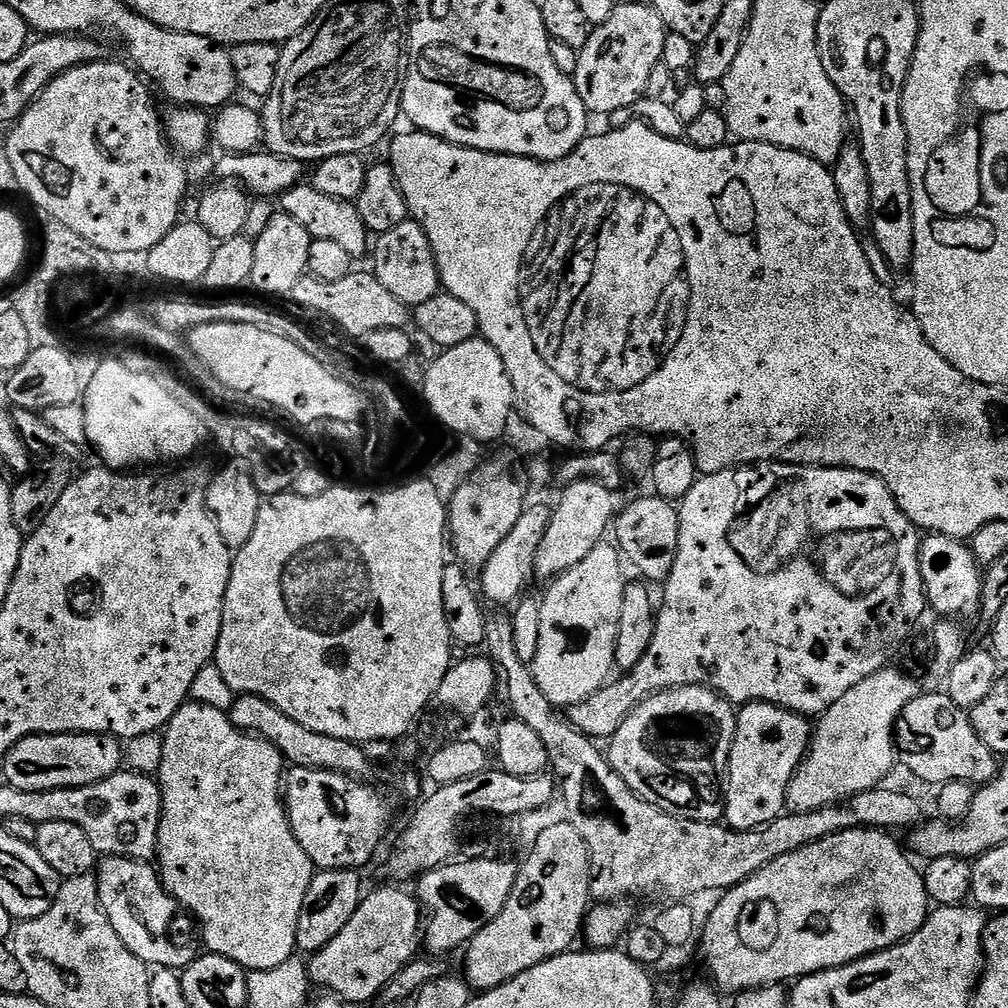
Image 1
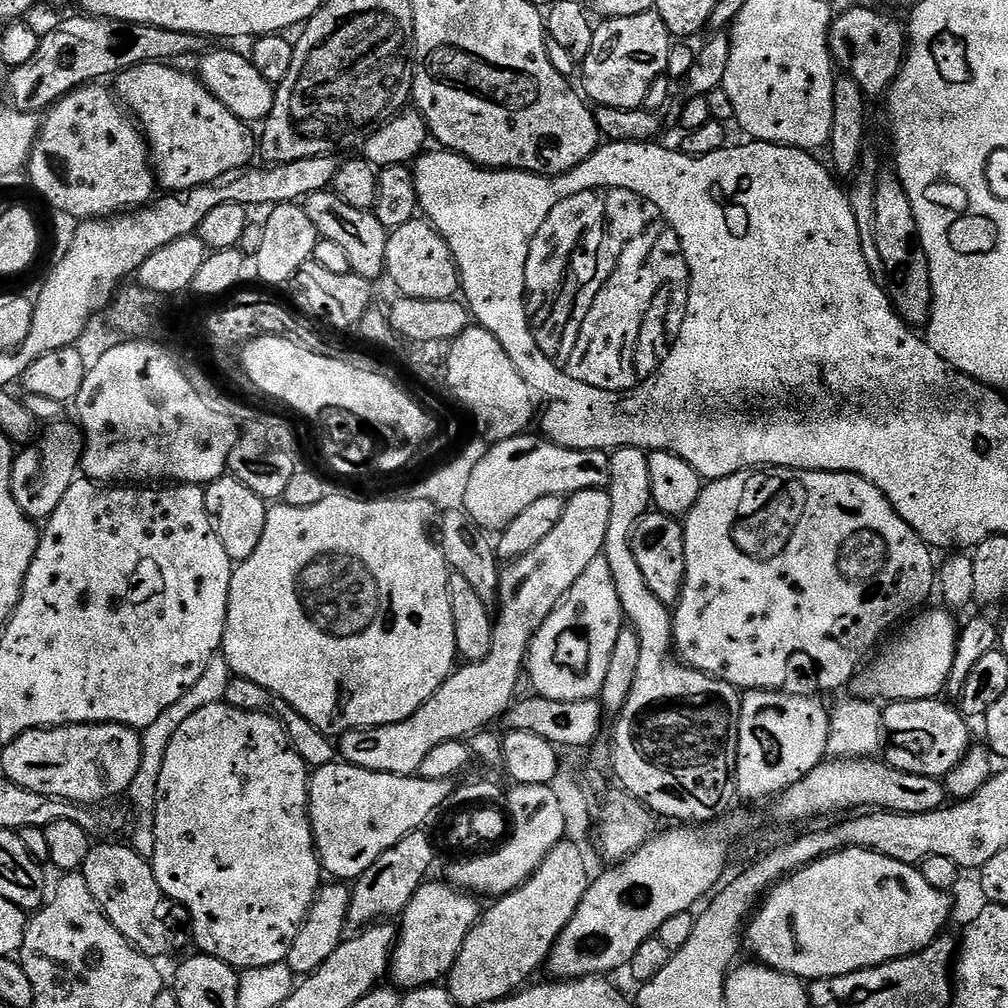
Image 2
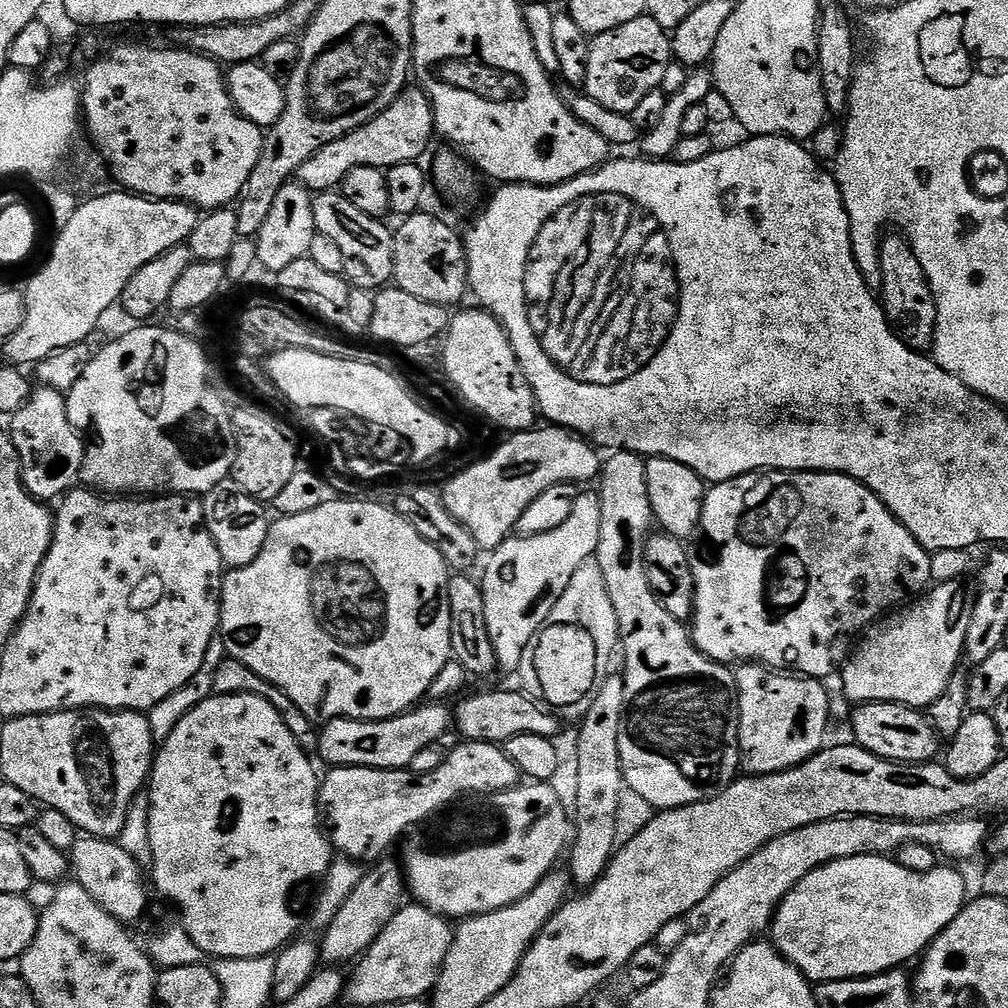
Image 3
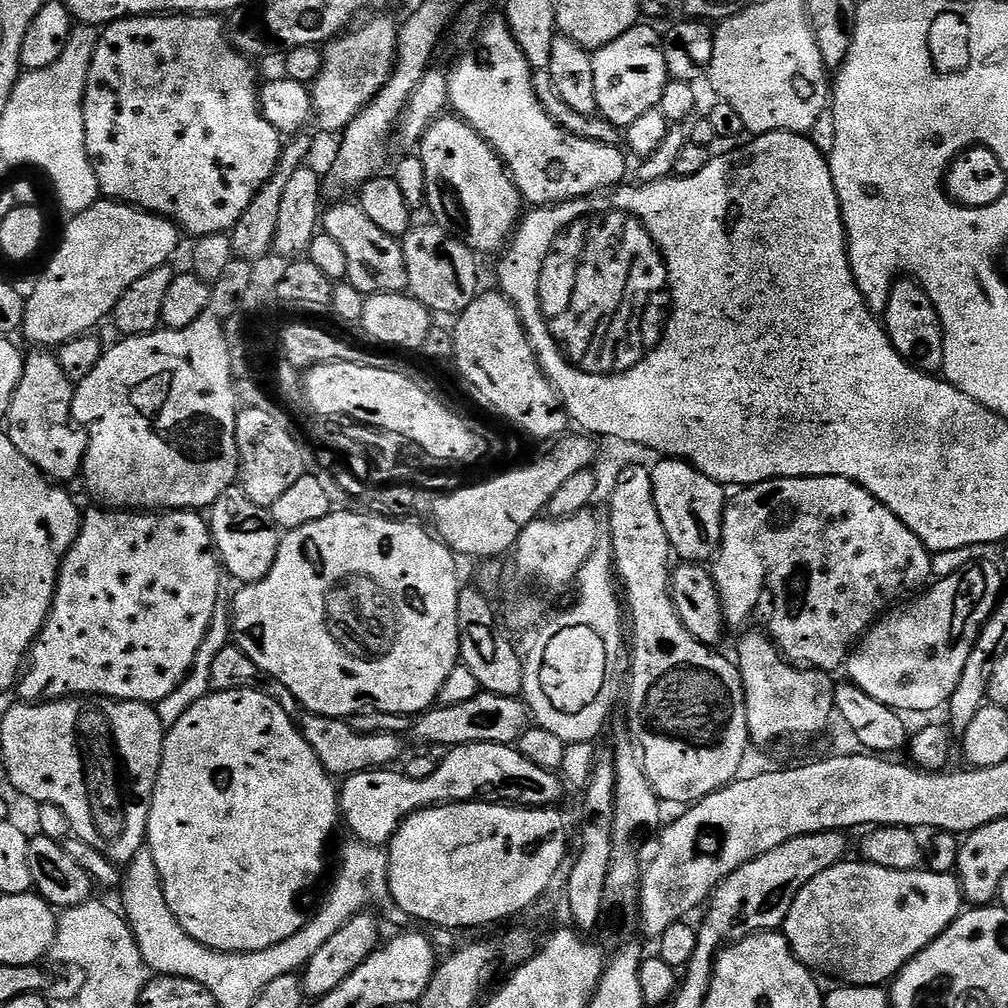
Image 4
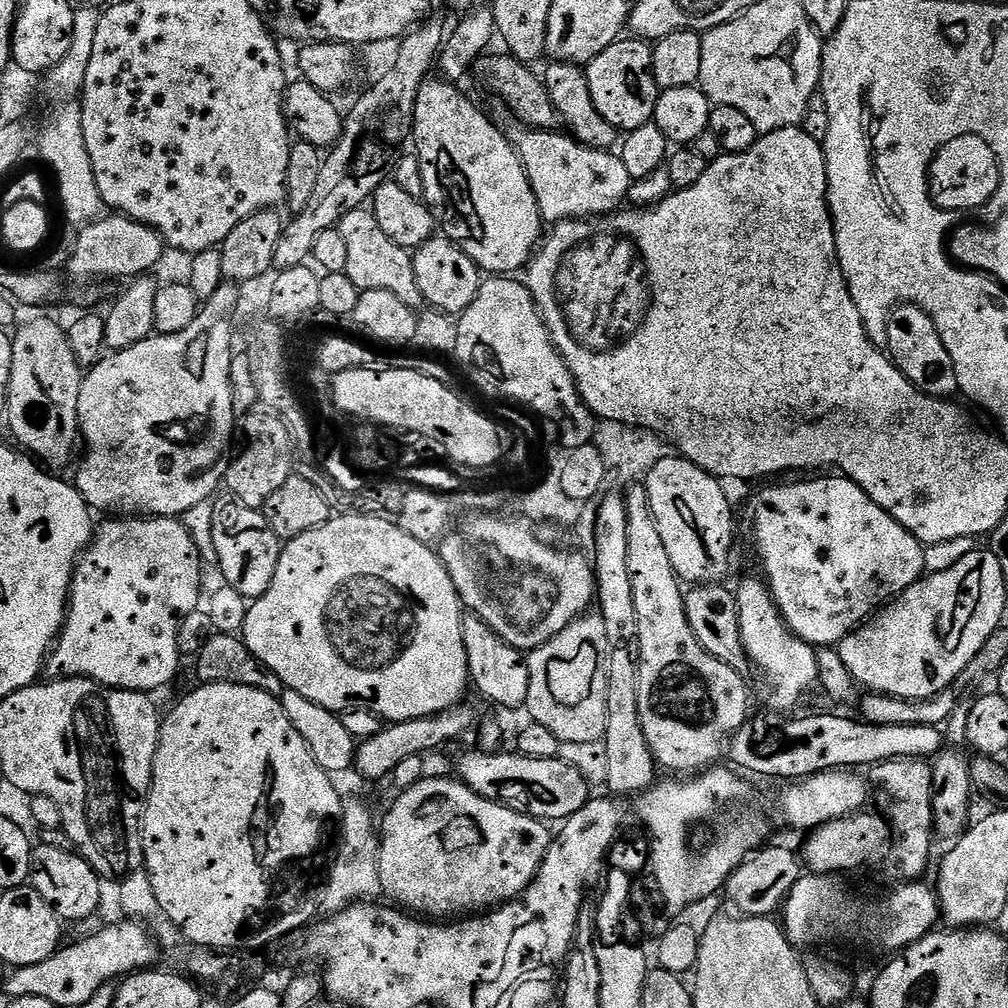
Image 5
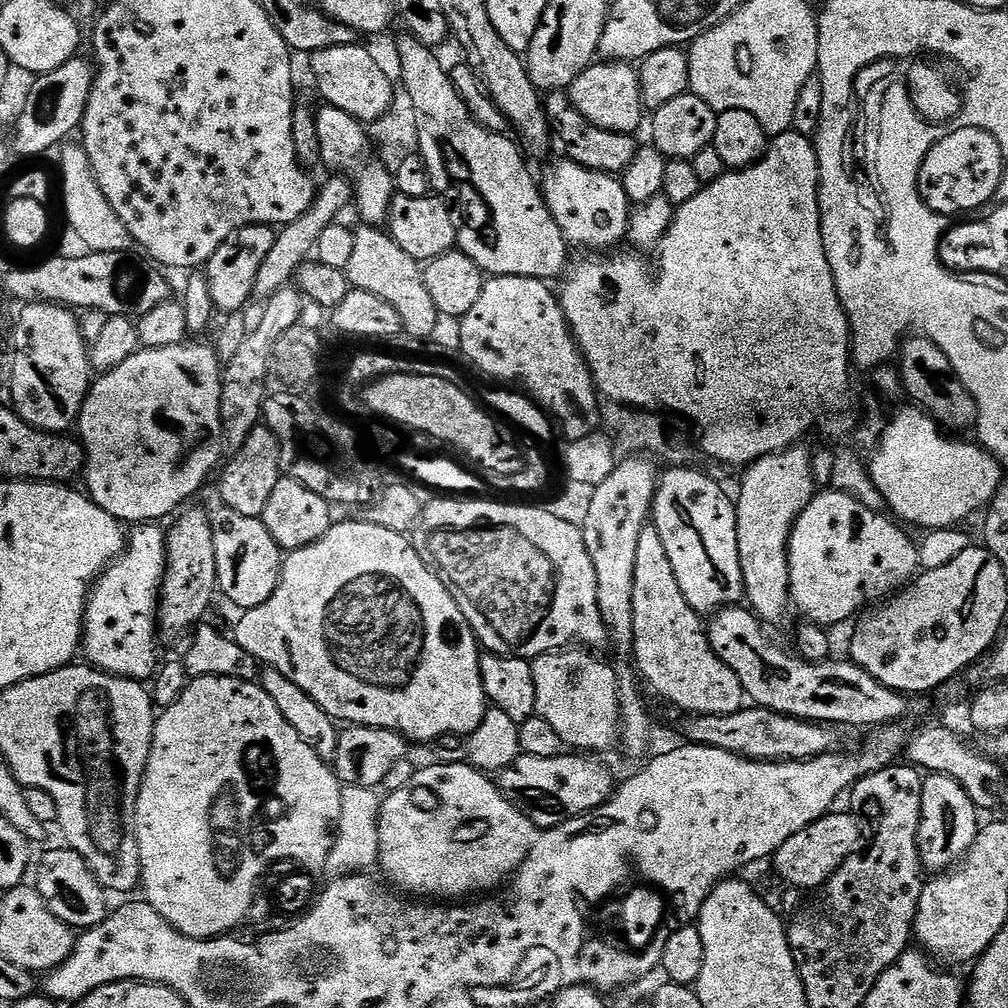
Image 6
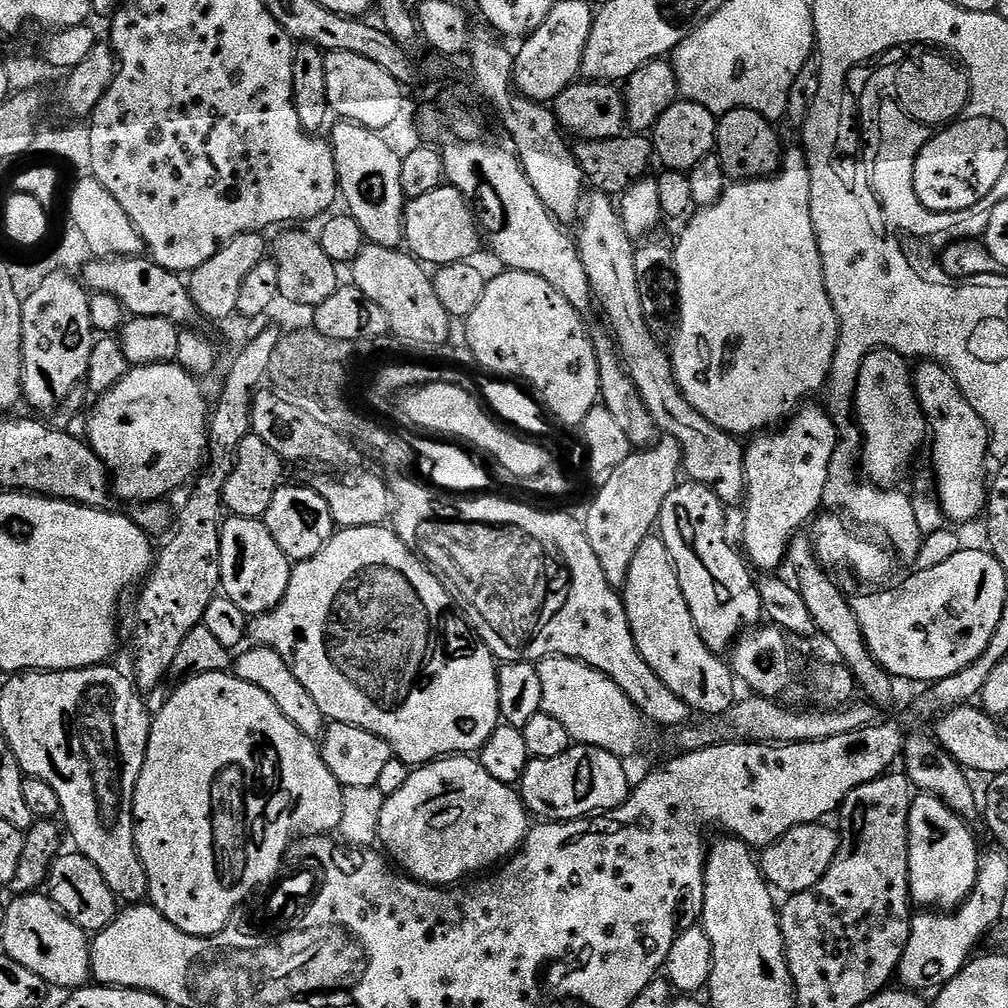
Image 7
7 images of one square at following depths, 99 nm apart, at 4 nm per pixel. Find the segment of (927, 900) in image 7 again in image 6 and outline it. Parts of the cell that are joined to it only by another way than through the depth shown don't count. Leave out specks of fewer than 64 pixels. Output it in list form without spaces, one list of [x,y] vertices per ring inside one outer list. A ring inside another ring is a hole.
[[[935,774],[924,776],[922,814],[918,822],[918,850],[924,867],[929,873],[939,874],[949,871],[967,856],[970,846],[974,846],[974,838],[980,833],[982,827],[982,820],[979,820],[976,815],[978,815],[976,804],[970,798],[970,794],[966,794],[966,790],[962,790],[962,786],[958,786],[958,782],[954,782],[954,778]]]

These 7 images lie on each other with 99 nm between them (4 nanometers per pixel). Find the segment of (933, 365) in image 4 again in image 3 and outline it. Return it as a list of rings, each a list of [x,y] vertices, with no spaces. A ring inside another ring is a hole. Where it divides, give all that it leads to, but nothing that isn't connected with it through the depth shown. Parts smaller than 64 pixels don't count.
[[[885,235],[878,245],[878,269],[884,279],[884,285],[878,288],[878,296],[896,335],[915,352],[927,353],[936,342],[936,299],[922,270],[922,262],[918,262],[907,236],[895,235]]]

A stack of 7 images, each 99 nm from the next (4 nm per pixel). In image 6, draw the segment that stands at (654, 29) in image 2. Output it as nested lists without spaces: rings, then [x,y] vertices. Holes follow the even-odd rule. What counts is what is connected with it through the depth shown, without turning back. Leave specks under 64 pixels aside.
[[[604,60],[593,62],[589,68],[582,70],[578,78],[566,89],[572,105],[586,122],[594,122],[602,130],[611,132],[639,133],[640,123],[645,123],[646,109],[642,90],[640,89],[640,73],[631,63],[622,60]]]

